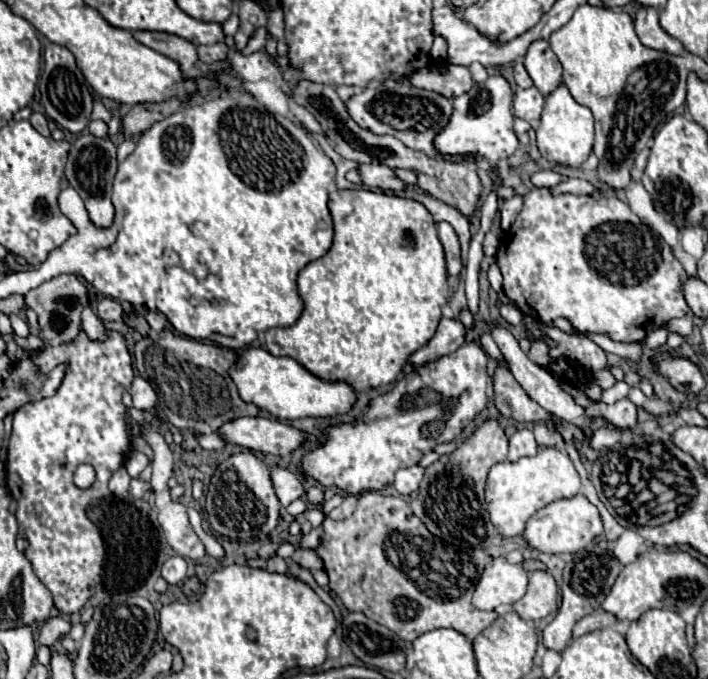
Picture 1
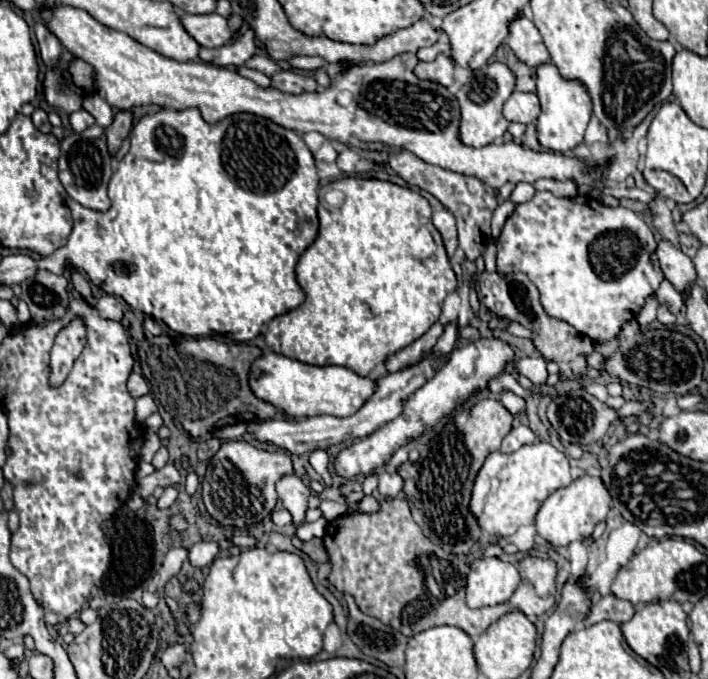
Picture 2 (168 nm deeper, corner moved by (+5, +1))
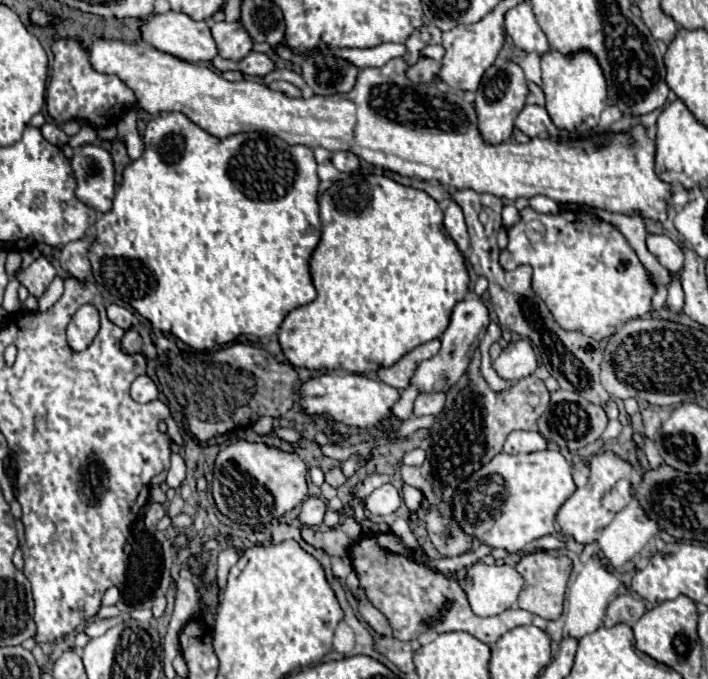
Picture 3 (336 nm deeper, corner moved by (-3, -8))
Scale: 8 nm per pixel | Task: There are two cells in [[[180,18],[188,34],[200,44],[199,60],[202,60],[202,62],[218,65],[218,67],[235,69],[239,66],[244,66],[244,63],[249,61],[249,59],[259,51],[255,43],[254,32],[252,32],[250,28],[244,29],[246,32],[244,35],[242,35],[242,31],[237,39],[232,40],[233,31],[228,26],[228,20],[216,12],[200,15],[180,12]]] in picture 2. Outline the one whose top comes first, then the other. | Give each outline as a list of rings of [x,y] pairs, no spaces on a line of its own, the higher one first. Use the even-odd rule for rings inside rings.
[[[180,12],[180,18],[188,34],[201,47],[217,49],[232,41],[233,31],[228,26],[228,20],[216,12],[200,15]]]
[[[246,28],[244,31],[246,32],[244,35],[242,35],[242,31],[237,39],[223,45],[223,47],[217,49],[201,47],[199,49],[199,60],[218,65],[218,67],[235,69],[244,66],[244,63],[259,51],[255,43],[254,32],[250,28]]]

